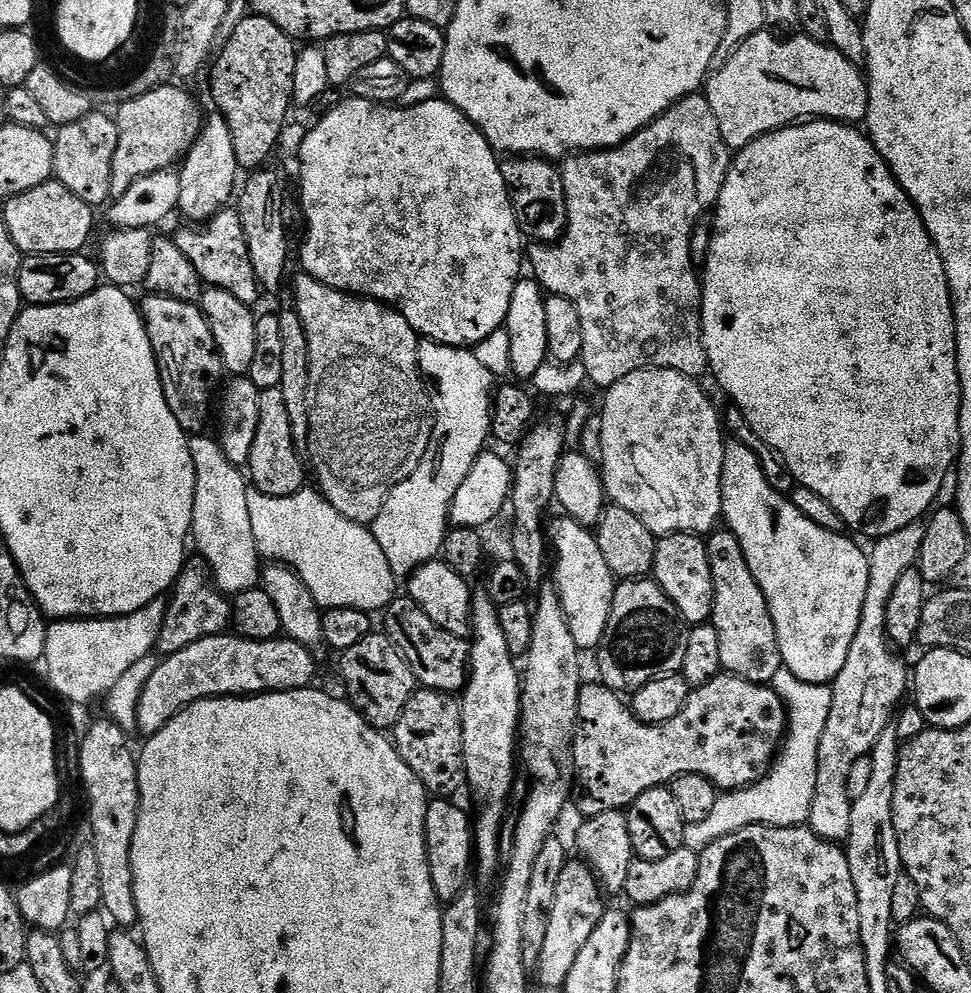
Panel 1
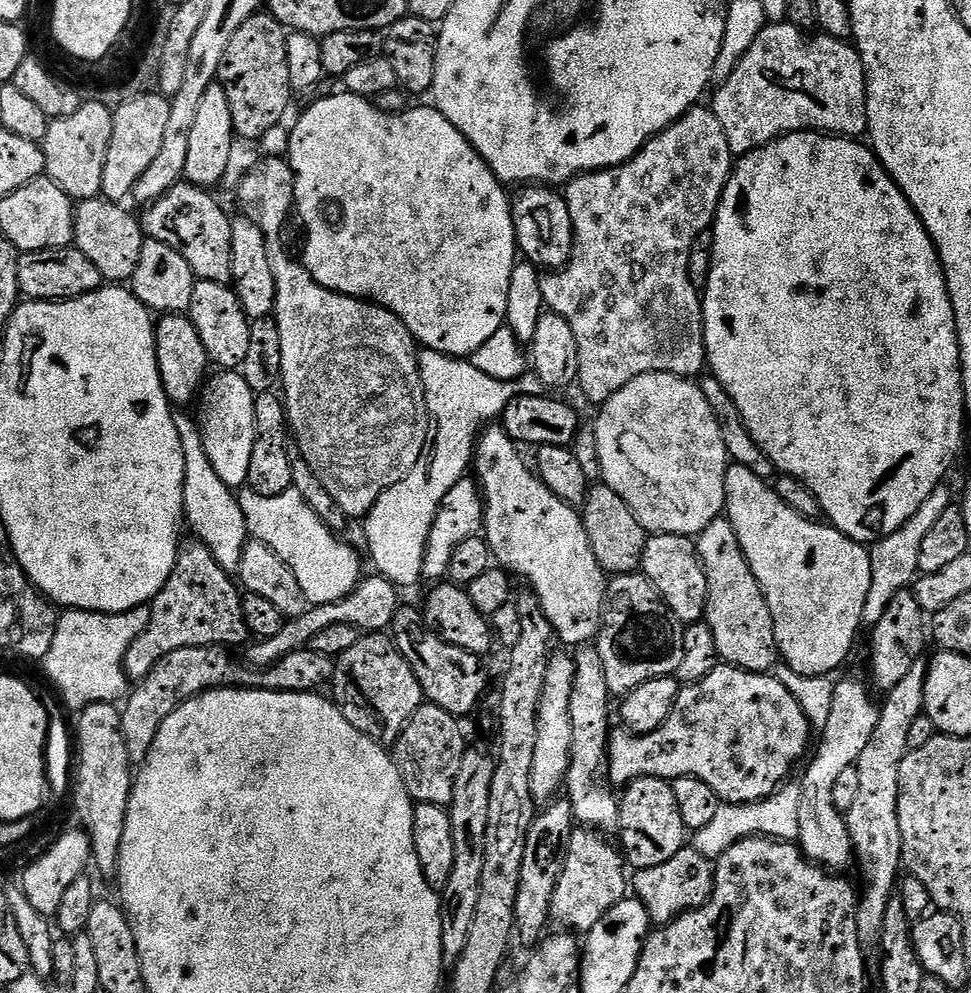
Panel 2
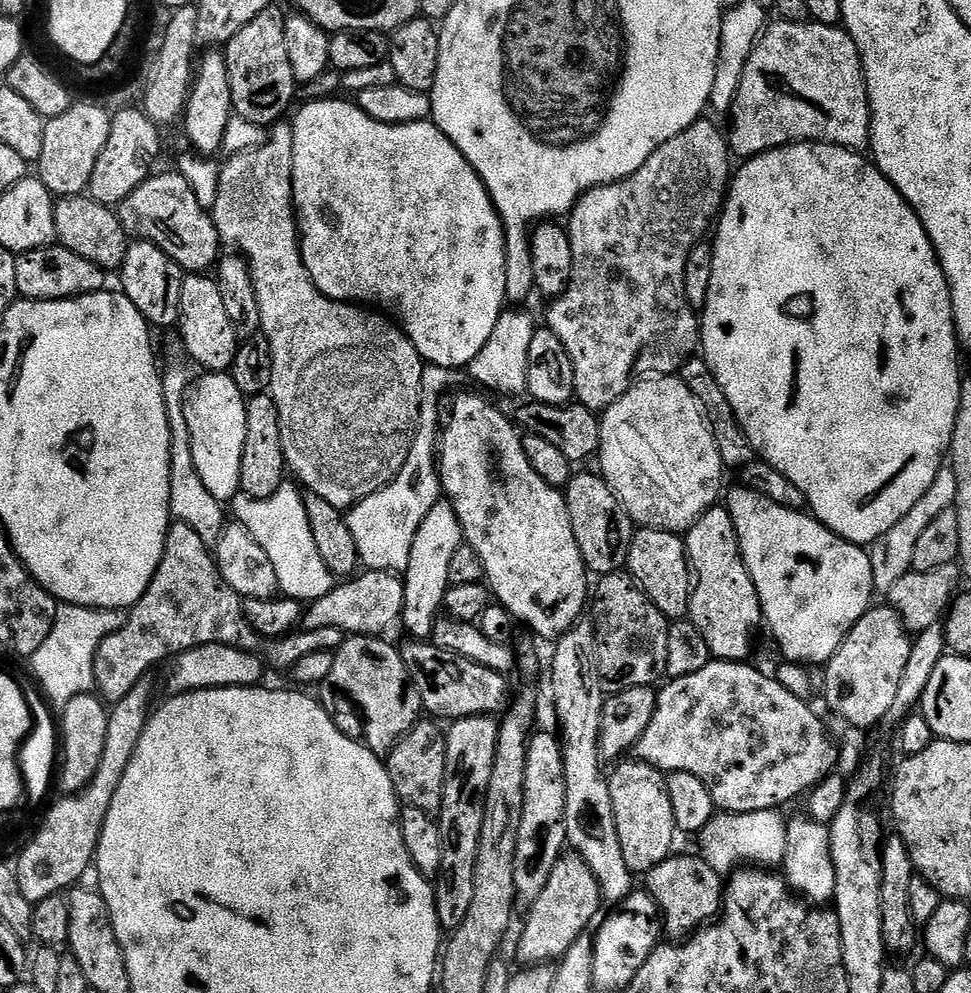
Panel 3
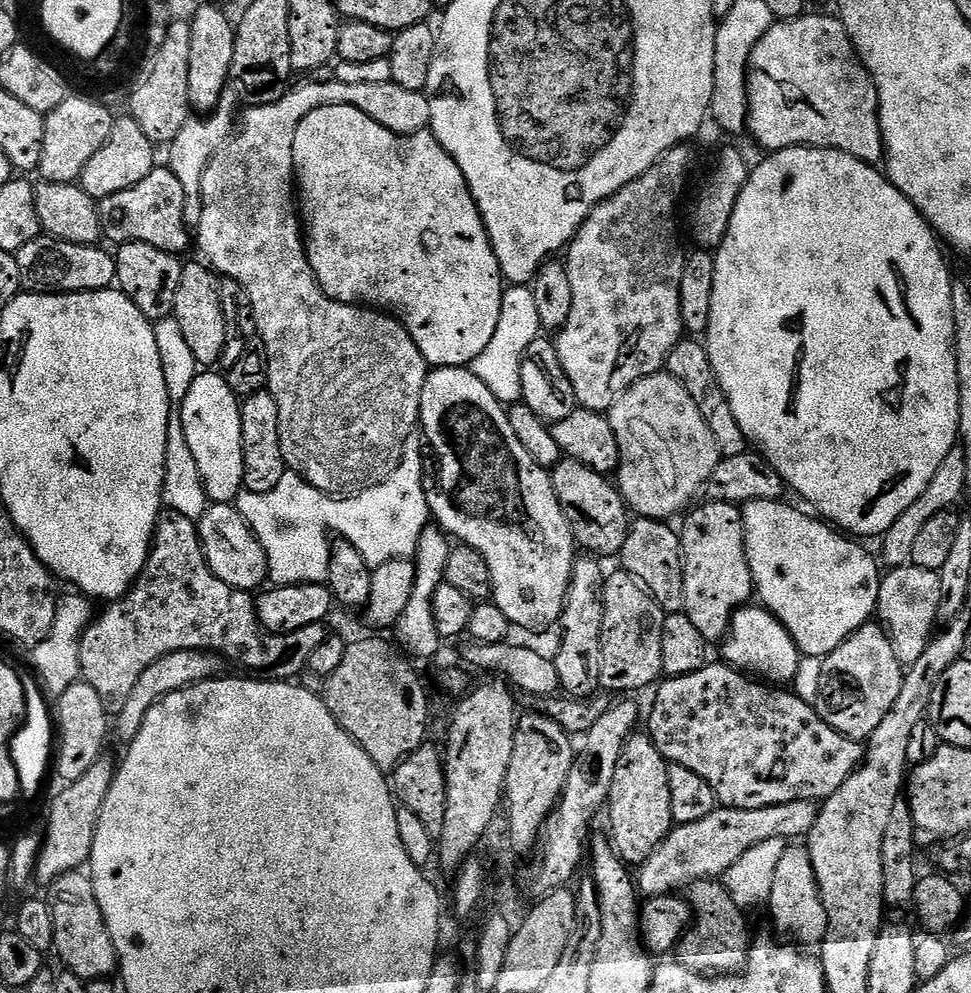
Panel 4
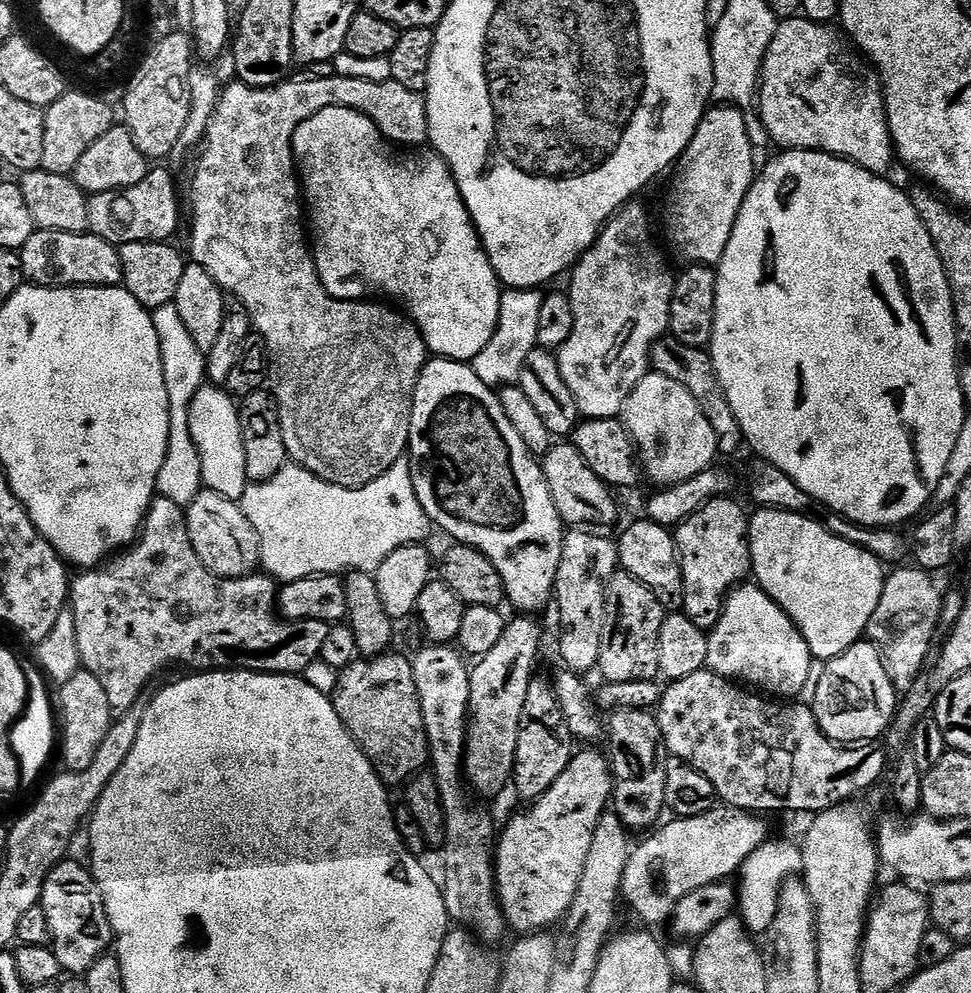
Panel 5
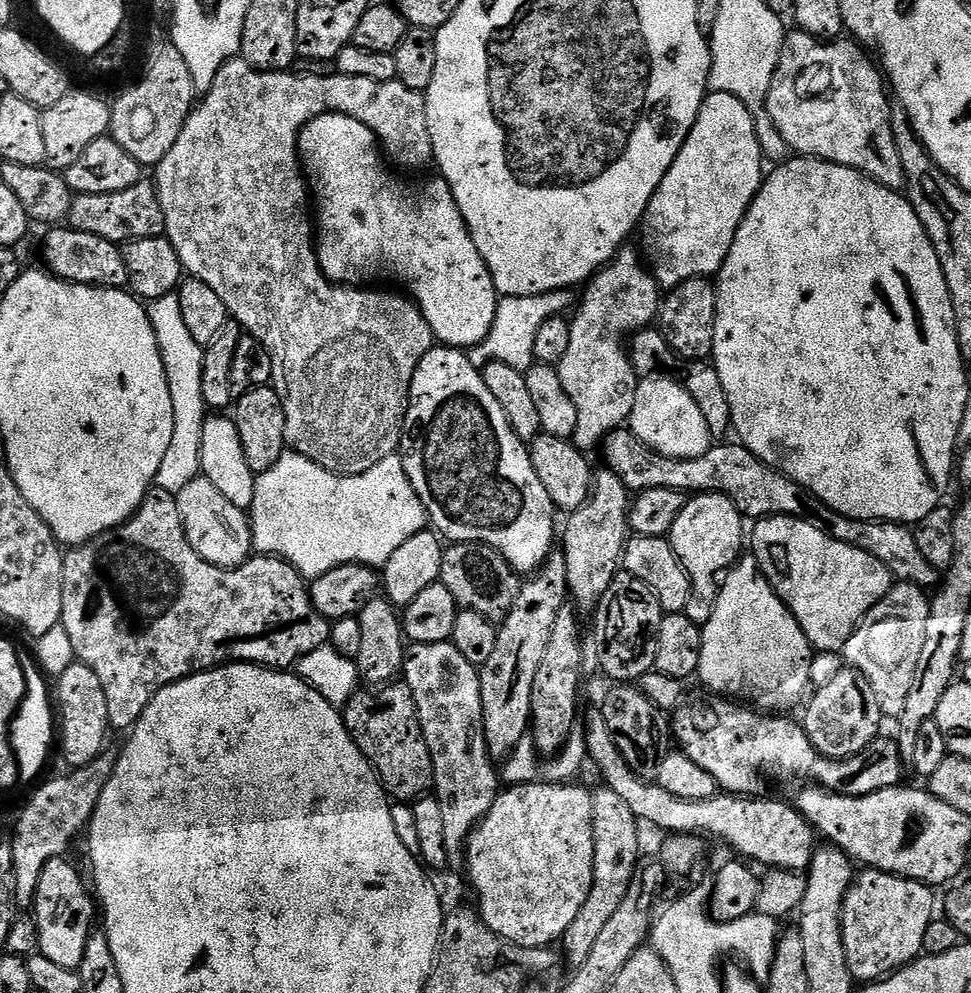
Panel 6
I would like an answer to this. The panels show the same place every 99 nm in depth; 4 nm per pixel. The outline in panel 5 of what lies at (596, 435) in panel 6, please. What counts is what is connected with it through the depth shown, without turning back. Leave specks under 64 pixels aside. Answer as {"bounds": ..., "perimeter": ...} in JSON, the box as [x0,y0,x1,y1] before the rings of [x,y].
{"bounds":[556,202,677,420],"perimeter":[[[640,202],[625,204],[607,224],[600,230],[600,236],[591,246],[586,249],[583,256],[576,261],[571,269],[572,285],[566,288],[570,302],[574,306],[574,330],[570,334],[570,339],[566,341],[566,346],[562,346],[556,356],[558,366],[562,370],[562,378],[566,378],[566,386],[570,386],[570,394],[574,394],[576,409],[580,411],[581,417],[586,420],[601,420],[602,418],[617,419],[624,411],[624,403],[630,398],[634,386],[643,376],[650,371],[650,361],[652,359],[652,348],[658,341],[665,339],[669,335],[669,324],[671,322],[671,299],[674,296],[674,288],[677,277],[668,269],[668,264],[664,261],[662,253],[656,249],[656,240],[652,237],[652,224],[648,221],[648,212],[640,205]]]}

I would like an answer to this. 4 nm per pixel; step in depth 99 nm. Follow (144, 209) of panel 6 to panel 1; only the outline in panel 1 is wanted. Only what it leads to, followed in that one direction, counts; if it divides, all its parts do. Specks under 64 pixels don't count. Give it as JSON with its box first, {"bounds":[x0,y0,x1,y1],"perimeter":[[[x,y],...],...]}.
{"bounds":[174,207,262,306],"perimeter":[[[235,207],[223,208],[214,219],[199,226],[184,226],[174,233],[178,250],[190,258],[194,270],[198,270],[201,280],[209,288],[221,288],[226,294],[234,294],[238,302],[256,306],[262,297],[262,289],[254,274],[254,266],[250,266],[250,254],[246,246],[246,230],[242,230],[242,218]]]}

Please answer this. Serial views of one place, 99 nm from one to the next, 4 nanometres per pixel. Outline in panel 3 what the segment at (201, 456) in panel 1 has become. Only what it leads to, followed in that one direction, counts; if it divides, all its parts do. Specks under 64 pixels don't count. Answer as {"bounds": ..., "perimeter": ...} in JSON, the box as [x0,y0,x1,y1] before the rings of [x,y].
{"bounds":[162,338,226,538],"perimeter":[[[172,338],[168,349],[162,352],[162,356],[163,359],[164,356],[168,359],[168,365],[165,363],[162,368],[162,379],[164,381],[164,401],[172,431],[172,515],[179,523],[189,524],[200,536],[219,538],[224,535],[226,527],[226,519],[224,520],[226,508],[202,484],[202,478],[199,477],[195,466],[190,430],[186,424],[186,414],[184,413],[184,396],[190,387],[189,365],[186,363],[186,356],[182,351],[179,339]]]}

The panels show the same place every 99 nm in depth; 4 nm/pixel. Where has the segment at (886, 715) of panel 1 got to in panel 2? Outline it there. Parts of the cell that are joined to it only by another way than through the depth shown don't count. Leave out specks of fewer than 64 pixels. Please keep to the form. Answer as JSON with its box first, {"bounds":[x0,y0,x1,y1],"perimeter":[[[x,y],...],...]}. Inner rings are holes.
{"bounds":[798,486,954,870],"perimeter":[[[948,486],[938,487],[934,490],[934,494],[930,494],[930,498],[926,498],[926,502],[922,502],[922,506],[918,506],[918,510],[915,512],[914,518],[910,518],[910,522],[898,526],[898,530],[894,530],[894,534],[877,540],[875,544],[871,545],[870,594],[866,594],[866,606],[862,610],[862,621],[865,625],[876,624],[878,618],[882,618],[882,614],[886,614],[886,606],[890,606],[894,594],[905,591],[917,579],[920,572],[918,553],[922,550],[922,538],[926,538],[926,534],[930,534],[930,529],[938,523],[938,518],[942,518],[942,514],[946,514],[946,510],[953,507],[953,504],[954,496],[952,500],[952,492]],[[860,680],[835,681],[834,706],[830,706],[830,718],[819,733],[820,745],[817,748],[815,745],[807,761],[809,764],[804,772],[804,780],[800,784],[802,806],[798,809],[798,847],[813,864],[829,870],[844,870],[840,868],[851,865],[854,860],[845,813],[834,806],[834,786],[838,783],[838,774],[843,774],[846,769],[856,765],[862,750],[866,750],[866,742],[870,742],[870,734],[874,734],[874,726],[878,726],[880,704],[872,701],[872,696],[868,693],[869,685],[865,684]]]}

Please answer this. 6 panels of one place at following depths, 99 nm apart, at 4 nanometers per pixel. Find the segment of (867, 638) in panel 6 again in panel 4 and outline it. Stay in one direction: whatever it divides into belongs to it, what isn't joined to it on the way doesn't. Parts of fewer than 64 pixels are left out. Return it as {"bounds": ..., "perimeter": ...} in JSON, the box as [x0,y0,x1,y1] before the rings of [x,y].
{"bounds":[876,566,942,666],"perimeter":[[[905,566],[883,573],[878,590],[876,612],[879,623],[892,640],[894,654],[900,659],[901,664],[910,666],[918,662],[918,658],[922,658],[926,646],[937,631],[938,606],[941,602],[942,582],[939,572]]]}

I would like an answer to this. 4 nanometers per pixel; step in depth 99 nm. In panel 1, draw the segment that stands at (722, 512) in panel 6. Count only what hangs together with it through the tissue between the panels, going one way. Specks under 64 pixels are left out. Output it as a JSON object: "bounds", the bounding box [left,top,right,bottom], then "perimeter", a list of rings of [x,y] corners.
{"bounds":[707,530,784,685],"perimeter":[[[716,530],[707,537],[708,553],[712,559],[714,588],[716,598],[710,623],[718,630],[722,649],[722,669],[729,676],[737,676],[746,682],[771,685],[774,674],[784,667],[782,650],[778,646],[778,634],[774,626],[774,618],[770,606],[766,602],[766,594],[762,594],[762,586],[754,578],[750,566],[746,562],[746,554],[734,533],[727,530]]]}

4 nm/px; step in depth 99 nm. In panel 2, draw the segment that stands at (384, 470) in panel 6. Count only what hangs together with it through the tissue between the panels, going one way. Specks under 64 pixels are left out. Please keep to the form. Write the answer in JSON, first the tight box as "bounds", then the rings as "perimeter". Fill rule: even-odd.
{"bounds":[239,348,529,605],"perimeter":[[[429,348],[420,352],[420,377],[430,413],[430,443],[420,455],[418,466],[414,466],[398,486],[390,486],[366,517],[368,548],[376,563],[375,571],[400,590],[421,582],[423,556],[435,515],[454,484],[469,475],[482,429],[491,425],[495,416],[497,419],[503,414],[511,400],[529,391],[527,379],[490,378],[490,374],[482,374],[471,359],[447,356]],[[250,487],[239,493],[242,514],[248,523],[249,533],[261,540],[290,570],[294,570],[294,578],[298,578],[298,586],[302,586],[302,594],[309,605],[338,602],[346,598],[362,579],[360,560],[356,552],[348,544],[339,540],[337,533],[322,522],[310,506],[295,490],[278,494],[274,498],[260,496]]]}

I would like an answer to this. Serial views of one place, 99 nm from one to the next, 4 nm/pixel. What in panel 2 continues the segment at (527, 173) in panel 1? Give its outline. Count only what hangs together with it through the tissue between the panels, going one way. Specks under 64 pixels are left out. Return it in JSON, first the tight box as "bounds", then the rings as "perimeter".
{"bounds":[511,183,574,270],"perimeter":[[[531,183],[521,187],[517,196],[511,197],[512,221],[519,255],[529,264],[535,264],[540,270],[559,270],[568,267],[574,250],[574,226],[570,222],[570,210],[566,206],[563,195],[555,187]]]}

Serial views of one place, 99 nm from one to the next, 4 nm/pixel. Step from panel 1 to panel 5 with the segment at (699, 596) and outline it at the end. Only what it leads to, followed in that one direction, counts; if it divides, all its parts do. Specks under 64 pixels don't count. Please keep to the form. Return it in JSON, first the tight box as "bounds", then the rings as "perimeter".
{"bounds":[616,518,683,613],"perimeter":[[[641,518],[618,536],[616,549],[620,555],[619,567],[638,578],[638,582],[642,582],[642,586],[646,586],[646,590],[650,590],[650,594],[658,598],[665,613],[679,612],[683,609],[680,555],[676,552],[675,535],[669,529],[656,521]]]}

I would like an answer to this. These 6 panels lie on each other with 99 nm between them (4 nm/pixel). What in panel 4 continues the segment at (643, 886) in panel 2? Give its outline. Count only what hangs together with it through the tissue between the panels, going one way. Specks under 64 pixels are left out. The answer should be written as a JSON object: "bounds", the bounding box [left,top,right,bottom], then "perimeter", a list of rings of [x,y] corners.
{"bounds":[674,879,750,976],"perimeter":[[[719,879],[699,880],[689,884],[686,899],[694,913],[694,923],[674,949],[675,959],[688,970],[703,976],[731,976],[748,963],[750,935],[745,909],[734,902]]]}

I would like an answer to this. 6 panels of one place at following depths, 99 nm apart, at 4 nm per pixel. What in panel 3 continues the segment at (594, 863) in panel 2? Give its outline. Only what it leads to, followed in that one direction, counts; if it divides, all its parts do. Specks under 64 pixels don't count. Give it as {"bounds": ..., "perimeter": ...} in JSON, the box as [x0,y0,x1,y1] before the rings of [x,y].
{"bounds":[516,855,602,966],"perimeter":[[[580,855],[561,856],[558,866],[554,866],[554,874],[550,874],[550,882],[546,882],[546,890],[542,890],[538,902],[527,909],[525,916],[528,917],[516,944],[519,963],[524,966],[548,966],[559,961],[566,950],[570,950],[570,946],[574,946],[574,942],[578,942],[578,938],[593,927],[594,921],[601,915],[600,908],[602,897],[598,878],[594,878],[590,866],[586,866]]]}

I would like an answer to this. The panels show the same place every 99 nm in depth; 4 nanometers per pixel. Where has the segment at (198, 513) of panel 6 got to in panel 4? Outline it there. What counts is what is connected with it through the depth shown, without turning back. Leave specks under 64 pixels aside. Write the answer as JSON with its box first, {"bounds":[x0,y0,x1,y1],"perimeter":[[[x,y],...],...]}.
{"bounds":[198,503,269,593],"perimeter":[[[209,503],[208,509],[198,521],[198,531],[200,545],[204,548],[204,557],[210,570],[219,580],[226,582],[226,586],[255,593],[269,583],[266,550],[235,506]]]}

